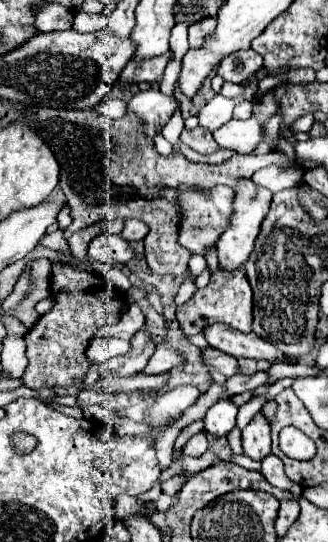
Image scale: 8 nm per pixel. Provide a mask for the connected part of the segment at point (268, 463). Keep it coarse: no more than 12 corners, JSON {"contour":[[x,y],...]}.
{"contour":[[275,454],[261,460],[263,476],[273,486],[301,496],[303,487],[283,474],[283,462]]}

